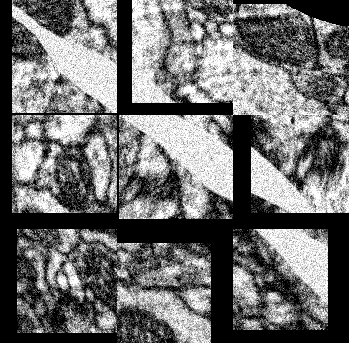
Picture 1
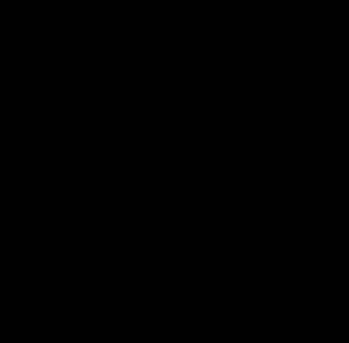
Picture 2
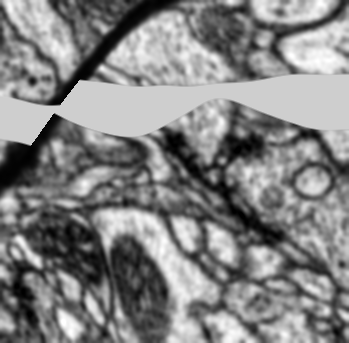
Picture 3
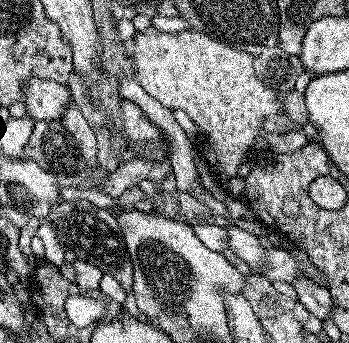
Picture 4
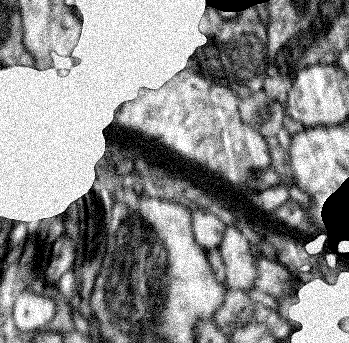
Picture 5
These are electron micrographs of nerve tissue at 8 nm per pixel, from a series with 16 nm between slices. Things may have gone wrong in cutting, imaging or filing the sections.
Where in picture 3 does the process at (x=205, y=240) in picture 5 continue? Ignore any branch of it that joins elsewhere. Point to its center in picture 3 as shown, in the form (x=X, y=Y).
(x=187, y=232)

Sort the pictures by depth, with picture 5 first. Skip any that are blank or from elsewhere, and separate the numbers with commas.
5, 1, 4, 3

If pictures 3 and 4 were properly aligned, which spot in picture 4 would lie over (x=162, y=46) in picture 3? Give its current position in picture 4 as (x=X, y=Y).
(x=215, y=81)

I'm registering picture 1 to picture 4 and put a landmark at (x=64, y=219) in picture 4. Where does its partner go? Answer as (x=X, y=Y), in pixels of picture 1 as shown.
(x=83, y=258)

